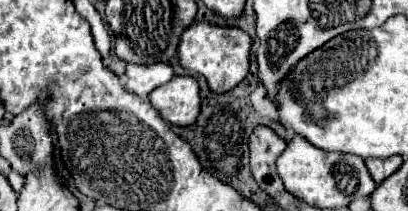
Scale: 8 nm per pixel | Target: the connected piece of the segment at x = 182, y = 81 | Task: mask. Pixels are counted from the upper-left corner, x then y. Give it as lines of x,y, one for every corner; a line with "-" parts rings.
174,76
148,96
160,116
176,126
190,126
200,114
200,88
192,76

